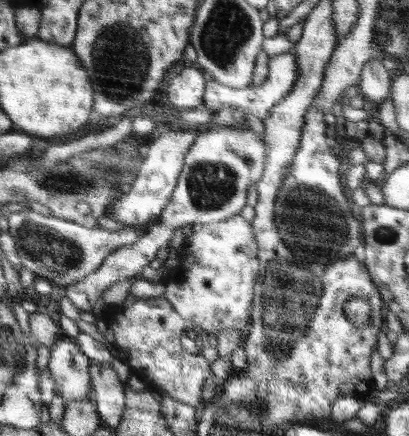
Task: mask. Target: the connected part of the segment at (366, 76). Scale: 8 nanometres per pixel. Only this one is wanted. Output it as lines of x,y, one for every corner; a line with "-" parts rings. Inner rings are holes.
379,60
365,63
360,74
359,92
373,102
381,103
390,96
393,74

